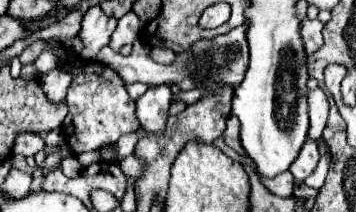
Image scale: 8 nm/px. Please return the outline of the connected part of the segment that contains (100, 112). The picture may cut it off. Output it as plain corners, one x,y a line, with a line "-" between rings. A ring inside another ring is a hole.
64,45
56,49
56,59
58,69
72,75
72,83
68,87
70,111
64,119
64,139
74,155
114,145
120,135
140,129
136,121
136,103
114,69
108,69
108,65
98,65
98,61
84,61
80,55
64,49

